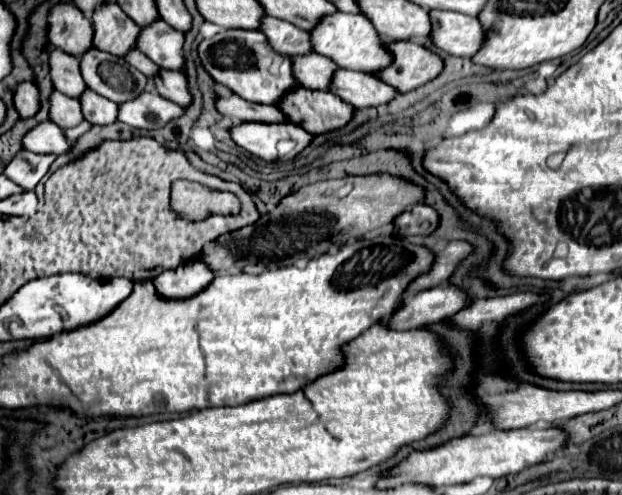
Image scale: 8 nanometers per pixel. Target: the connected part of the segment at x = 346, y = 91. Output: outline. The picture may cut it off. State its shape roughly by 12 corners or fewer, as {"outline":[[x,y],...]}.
{"outline":[[338,70],[330,92],[354,108],[384,106],[398,94],[374,74]]}

